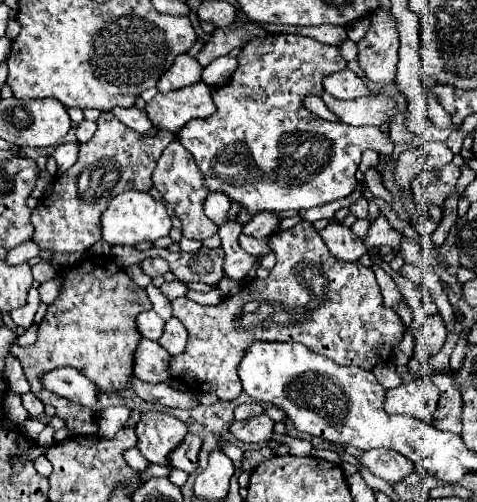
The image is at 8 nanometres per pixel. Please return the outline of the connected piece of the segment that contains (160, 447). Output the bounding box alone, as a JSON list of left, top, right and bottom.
[135,411,187,465]

